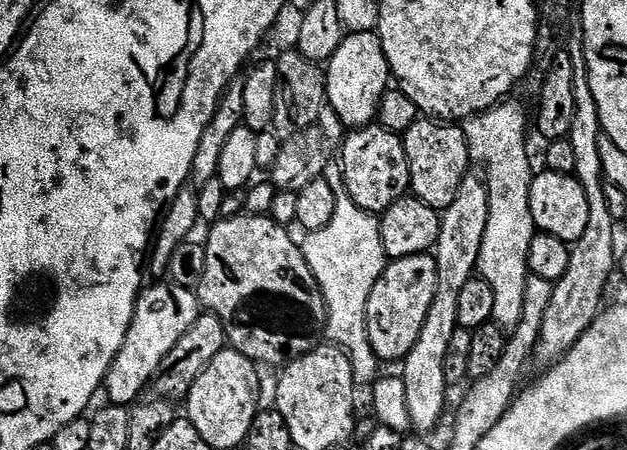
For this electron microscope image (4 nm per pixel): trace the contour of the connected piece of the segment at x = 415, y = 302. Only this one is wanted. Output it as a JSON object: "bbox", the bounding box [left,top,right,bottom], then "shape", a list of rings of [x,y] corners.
{"bbox":[363,254,437,364],"shape":[[[430,254],[412,255],[409,258],[394,259],[386,264],[385,271],[380,275],[371,289],[371,297],[367,297],[363,332],[369,340],[370,348],[382,364],[403,361],[415,349],[415,341],[419,341],[419,333],[423,333],[423,321],[427,321],[427,313],[431,309],[431,301],[435,301],[435,286],[431,277],[436,276],[437,262]]]}

